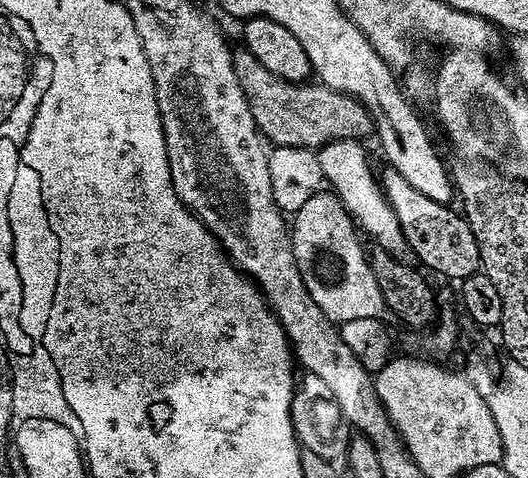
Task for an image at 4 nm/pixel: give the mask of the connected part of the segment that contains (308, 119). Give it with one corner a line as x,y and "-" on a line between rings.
245,48
235,49
234,71
236,80
252,108
252,116
267,143
288,148
318,150
329,142
366,137
375,133
374,121
362,103
352,96
327,90
321,84
299,84
280,79
256,60

